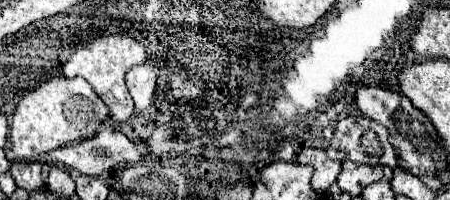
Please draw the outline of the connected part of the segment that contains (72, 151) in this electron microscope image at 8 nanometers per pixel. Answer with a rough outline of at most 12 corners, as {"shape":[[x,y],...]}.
{"shape":[[105,129],[49,153],[81,175],[137,163],[137,145]]}

